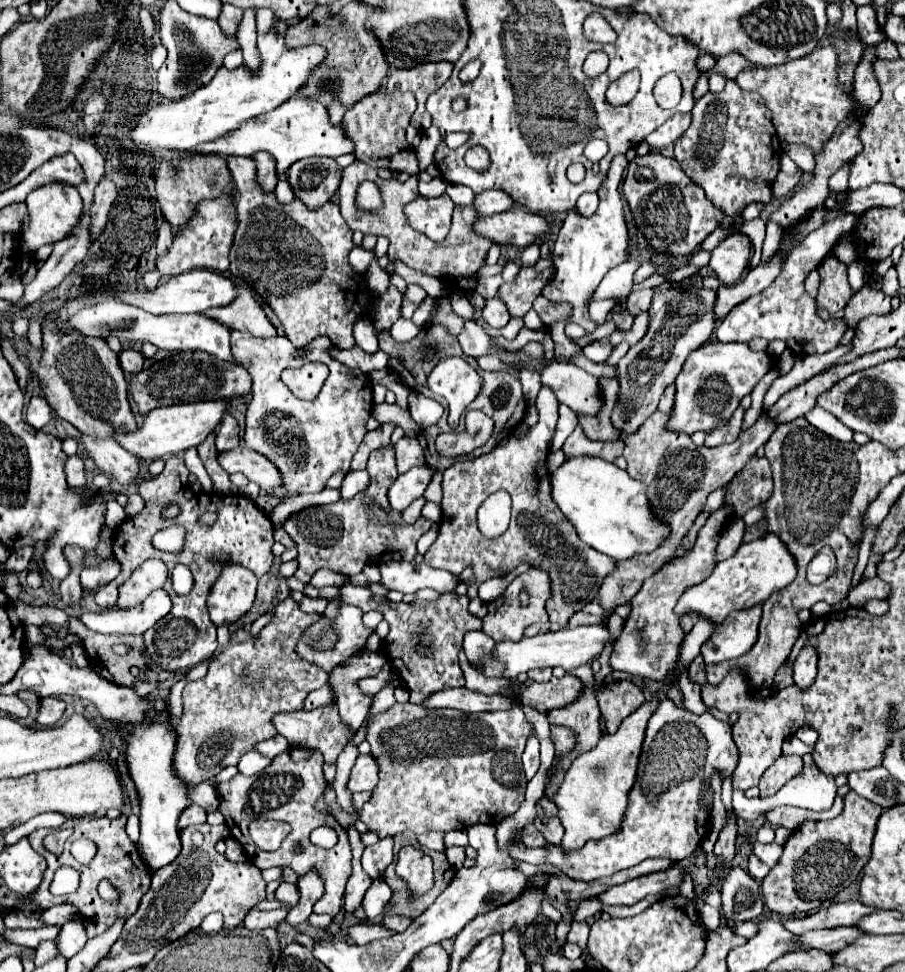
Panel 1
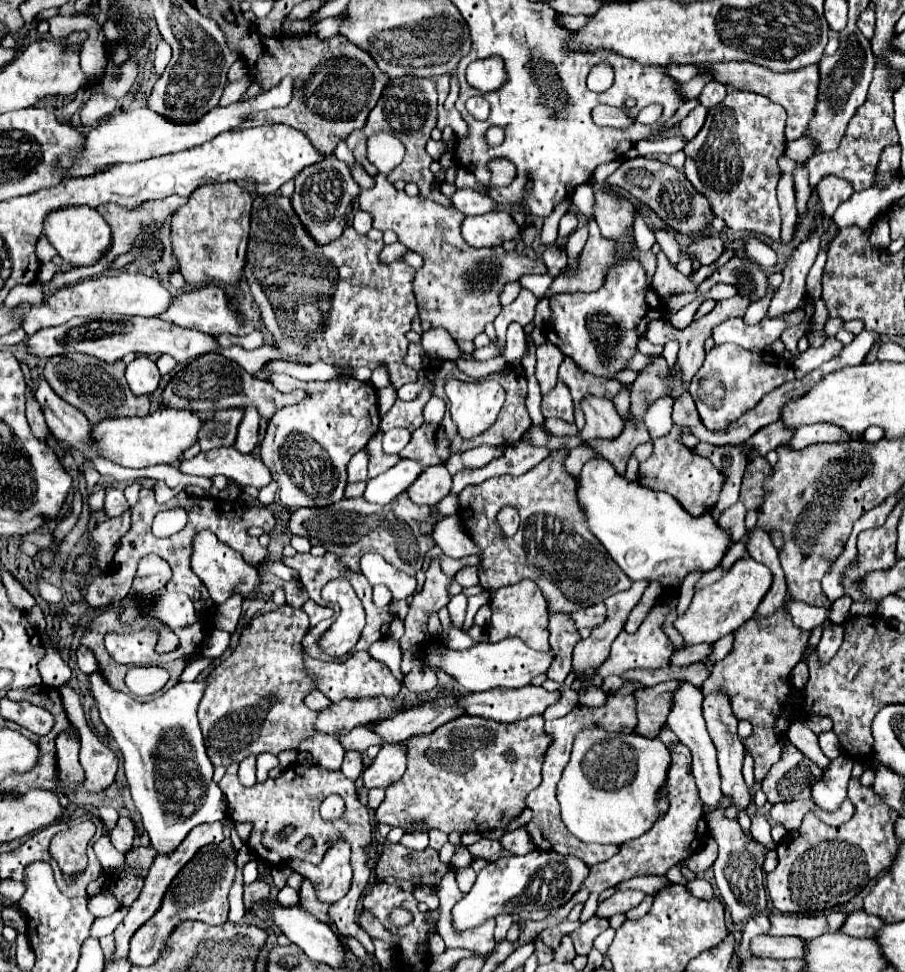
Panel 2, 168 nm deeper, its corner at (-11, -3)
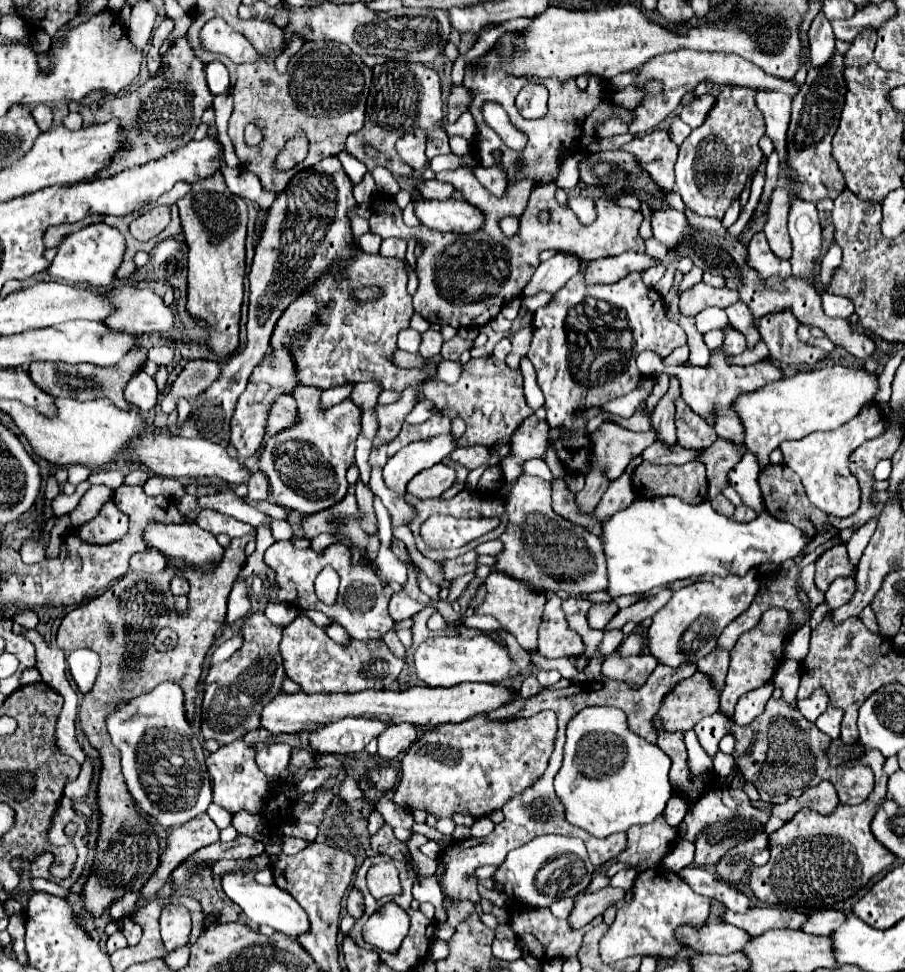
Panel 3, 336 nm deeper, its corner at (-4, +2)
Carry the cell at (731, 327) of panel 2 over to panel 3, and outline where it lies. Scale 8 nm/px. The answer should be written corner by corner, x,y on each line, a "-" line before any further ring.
725,326
725,328
721,328
721,330
723,330
723,334
725,334
723,350
725,350
727,354
735,356
735,354
741,354
741,352
747,348
745,336
743,336
739,330
735,330
735,328
731,328
731,326

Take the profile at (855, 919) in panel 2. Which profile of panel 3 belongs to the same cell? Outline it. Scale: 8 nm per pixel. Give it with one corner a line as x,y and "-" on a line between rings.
821,910
809,916
807,924
801,928
809,934
833,934
833,930
837,930
837,926
841,926
841,922
845,922
847,914
839,912
839,910

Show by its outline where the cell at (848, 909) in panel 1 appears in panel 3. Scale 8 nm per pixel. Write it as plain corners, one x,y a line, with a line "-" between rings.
775,906
749,908
745,914
737,914
731,910
723,914
723,922
747,930
751,936
761,936
767,930
787,928
787,920
789,920
789,912
775,908

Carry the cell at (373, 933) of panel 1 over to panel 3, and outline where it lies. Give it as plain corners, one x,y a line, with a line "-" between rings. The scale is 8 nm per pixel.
351,890
349,898
347,898
347,912
357,920
361,916
361,908
359,904
363,902
363,894
359,894
359,890

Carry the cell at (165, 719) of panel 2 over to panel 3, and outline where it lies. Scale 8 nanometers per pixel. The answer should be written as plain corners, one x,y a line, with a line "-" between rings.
161,682
153,692
137,696
129,702
119,702
109,714
107,714
107,730
113,740
113,744
121,752
121,764
123,764
123,776
127,782
127,788
137,802
137,808
141,814
155,818
159,826
165,830
177,828
185,822
191,822
199,814
207,812
211,804
211,782
205,766
203,746
199,738
193,734
189,720
185,718
185,696
181,686
175,682

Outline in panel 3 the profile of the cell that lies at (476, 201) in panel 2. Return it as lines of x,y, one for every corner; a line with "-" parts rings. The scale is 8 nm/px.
423,180
421,184
417,184
417,190
427,200
443,200
443,198
451,198
455,194
453,184
439,182
439,180

